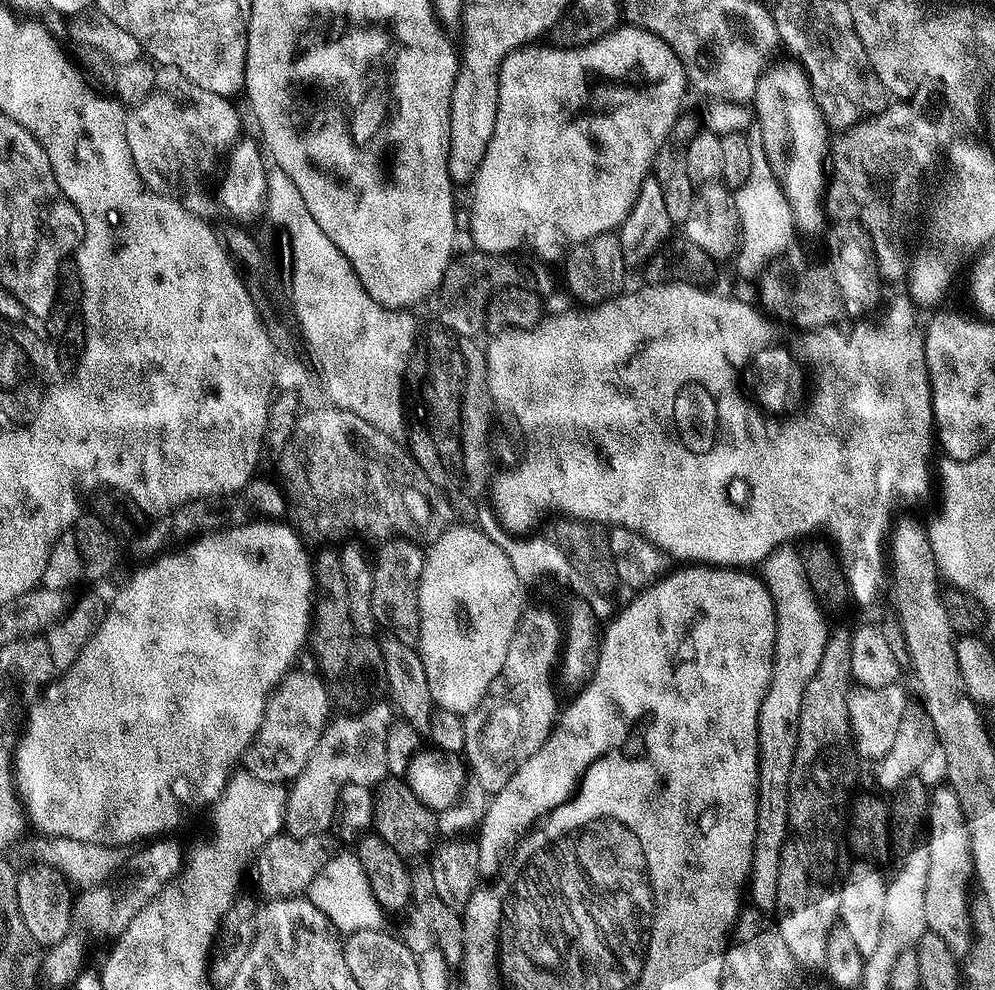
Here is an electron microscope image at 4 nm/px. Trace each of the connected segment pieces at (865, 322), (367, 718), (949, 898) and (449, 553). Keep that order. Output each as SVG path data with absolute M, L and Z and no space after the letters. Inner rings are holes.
M661 282L643 287L636 288L633 292L617 294L611 300L591 307L587 315L564 312L561 316L549 315L532 328L515 328L511 338L496 340L496 348L490 349L490 378L498 386L496 392L498 402L502 402L503 407L511 407L514 418L517 419L519 435L522 437L522 459L501 485L492 488L490 492L500 504L498 515L503 525L514 532L525 531L529 529L526 527L534 523L543 512L556 507L560 511L557 513L575 520L641 532L673 561L741 570L752 566L748 564L763 565L771 552L791 545L793 543L791 540L795 536L808 536L821 528L822 531L828 532L829 538L836 543L836 552L840 555L841 566L844 567L840 568L851 599L857 600L860 604L874 603L886 588L886 541L894 524L892 507L895 506L896 500L922 499L932 484L932 448L934 452L936 419L932 409L932 387L924 353L924 328L916 321L917 305L903 301L887 305L880 320L861 319L853 323L856 325L848 333L844 333L844 328L840 326L833 332L824 332L820 329L820 336L816 336L814 342L814 354L816 368L820 368L821 396L817 399L816 408L812 408L806 418L806 422L795 420L784 429L778 430L770 442L743 444L738 449L738 454L730 458L718 458L714 454L699 456L694 454L692 447L682 446L680 433L674 430L673 421L678 413L672 409L672 399L676 397L676 390L683 384L702 378L727 378L734 374L734 366L744 364L744 356L748 356L748 352L752 352L752 347L758 346L758 341L766 334L764 324L760 324L761 313L740 300L731 300L730 297L719 296L716 292L703 292L705 290L703 287L694 284Z
M381 702L362 712L344 715L348 716L337 715L329 719L322 738L318 738L318 746L314 746L314 754L310 754L310 762L306 762L302 774L291 781L283 826L283 831L289 836L303 838L324 834L322 832L337 819L341 807L340 792L347 784L353 784L355 788L375 789L389 775L386 744L394 725L393 705Z
M943 782L930 792L926 821L926 847L930 854L930 871L926 874L926 922L928 931L938 934L954 956L963 958L972 948L974 937L972 909L968 900L968 883L974 880L972 871L972 843L968 837L968 824L964 821L958 794Z
M463 524L455 525L440 535L435 543L429 545L425 553L422 578L419 580L419 638L417 647L423 662L423 669L426 672L426 682L429 683L430 694L437 707L444 710L453 711L460 715L468 715L478 706L478 703L485 697L486 690L490 682L498 676L502 670L502 665L506 662L507 651L509 650L510 640L513 638L514 630L520 621L520 616L525 607L526 601L522 598L523 583L520 582L508 560L508 556L496 543L486 536L479 527Z

